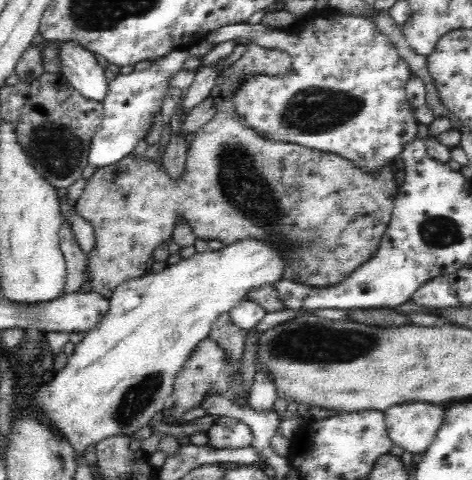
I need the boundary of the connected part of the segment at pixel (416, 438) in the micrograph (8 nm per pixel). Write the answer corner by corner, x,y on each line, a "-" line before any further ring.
414,401
389,408
385,412
388,437
412,455
427,450
445,421
446,411
440,404

